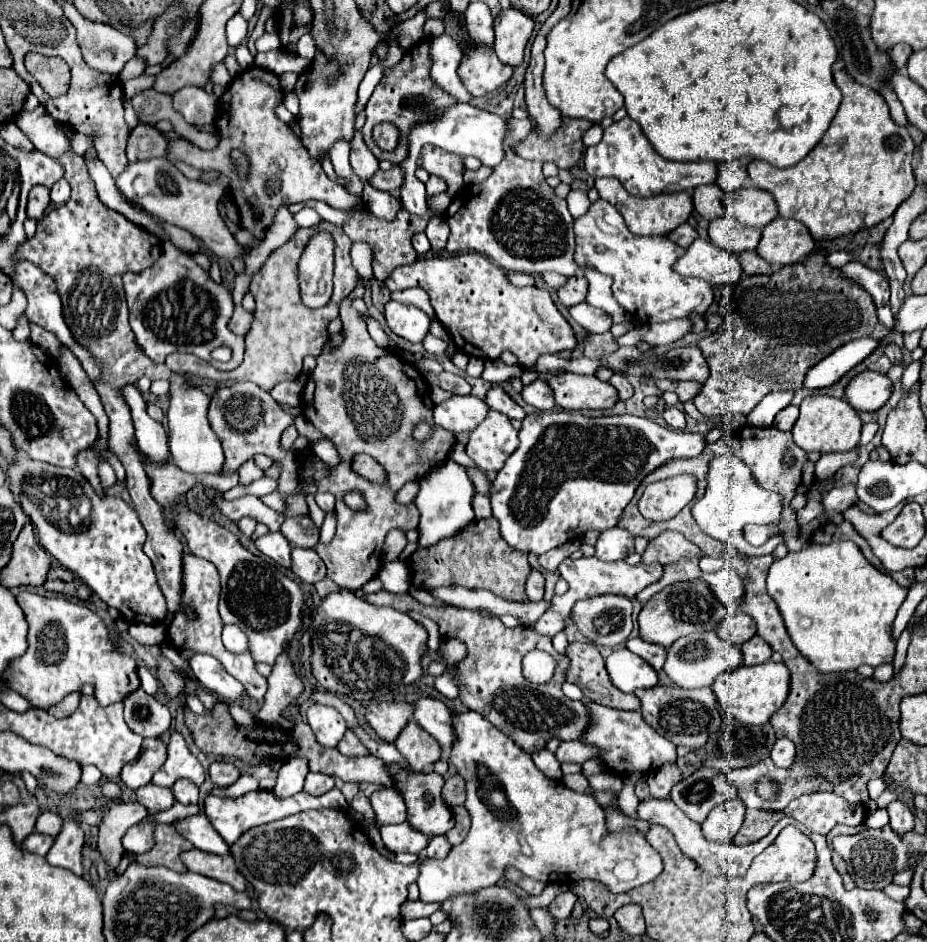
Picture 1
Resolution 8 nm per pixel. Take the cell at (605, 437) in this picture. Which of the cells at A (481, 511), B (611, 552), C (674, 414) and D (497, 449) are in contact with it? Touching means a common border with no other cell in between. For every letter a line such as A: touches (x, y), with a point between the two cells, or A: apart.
A: touches (490, 506)
B: touches (609, 529)
C: touches (675, 428)
D: touches (512, 453)

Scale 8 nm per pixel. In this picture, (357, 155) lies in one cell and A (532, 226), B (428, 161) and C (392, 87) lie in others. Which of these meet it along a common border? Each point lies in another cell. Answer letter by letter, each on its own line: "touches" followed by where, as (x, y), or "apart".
A: apart
B: apart
C: touches (364, 139)

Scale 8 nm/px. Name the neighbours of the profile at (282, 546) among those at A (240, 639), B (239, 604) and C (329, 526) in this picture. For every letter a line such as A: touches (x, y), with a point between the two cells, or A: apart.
A: apart
B: touches (273, 562)
C: apart

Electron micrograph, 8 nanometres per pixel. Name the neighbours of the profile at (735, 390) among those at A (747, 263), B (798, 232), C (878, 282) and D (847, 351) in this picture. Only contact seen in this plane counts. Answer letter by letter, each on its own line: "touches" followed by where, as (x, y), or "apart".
A: touches (759, 273)
B: touches (792, 263)
C: touches (869, 295)
D: touches (836, 349)

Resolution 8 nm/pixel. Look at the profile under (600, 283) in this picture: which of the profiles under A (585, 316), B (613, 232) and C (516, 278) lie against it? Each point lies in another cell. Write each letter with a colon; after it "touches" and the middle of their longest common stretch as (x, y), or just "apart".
A: touches (601, 309)
B: touches (611, 290)
C: apart

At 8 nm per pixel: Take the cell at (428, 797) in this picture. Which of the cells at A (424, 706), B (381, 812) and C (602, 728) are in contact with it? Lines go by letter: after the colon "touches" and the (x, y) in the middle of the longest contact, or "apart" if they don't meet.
A: apart
B: touches (404, 803)
C: apart

